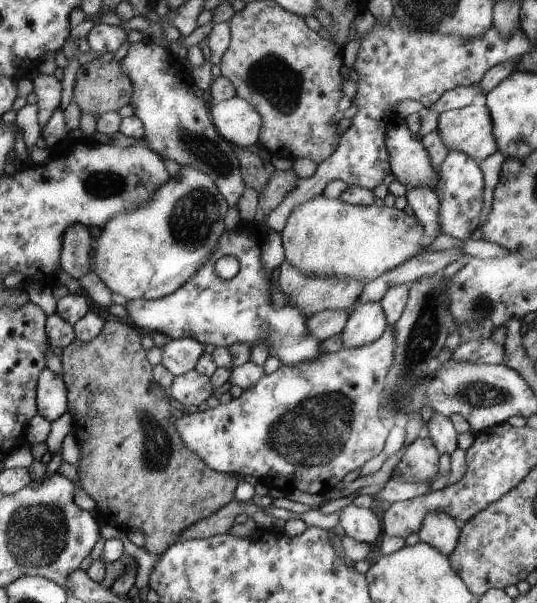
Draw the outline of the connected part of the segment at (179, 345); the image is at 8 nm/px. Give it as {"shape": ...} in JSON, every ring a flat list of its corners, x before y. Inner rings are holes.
{"shape":[[174,338,161,349,163,350,161,364,174,376,180,376,194,369,205,347,193,338]]}

